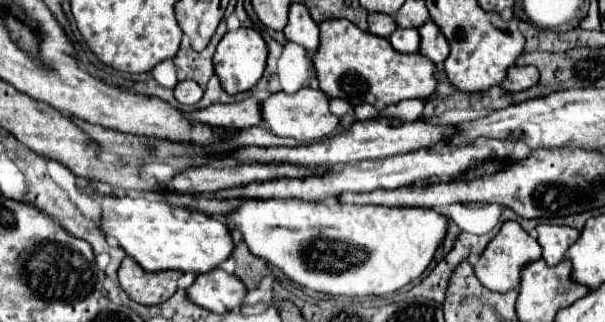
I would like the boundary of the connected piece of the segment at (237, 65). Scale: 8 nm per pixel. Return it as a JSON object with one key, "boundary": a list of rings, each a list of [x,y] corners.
{"boundary":[[[241,27],[237,31],[227,31],[223,35],[223,39],[219,41],[215,57],[213,57],[213,65],[215,65],[215,71],[217,71],[219,79],[221,79],[223,89],[227,93],[231,93],[231,95],[251,89],[261,79],[261,75],[265,71],[267,53],[269,53],[267,43],[255,29]]]}

